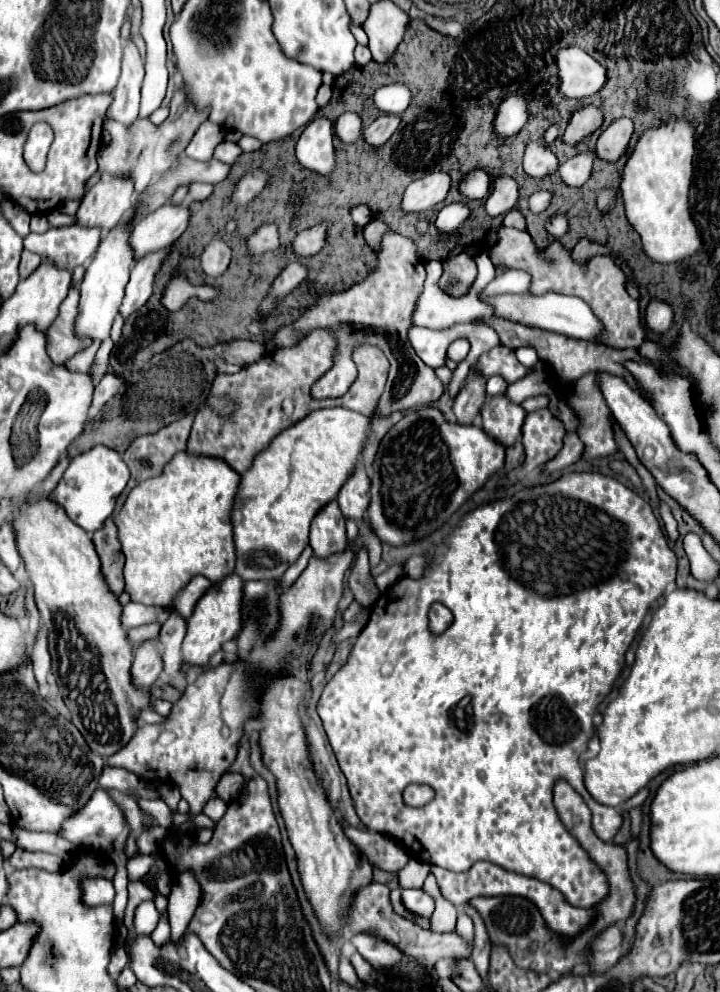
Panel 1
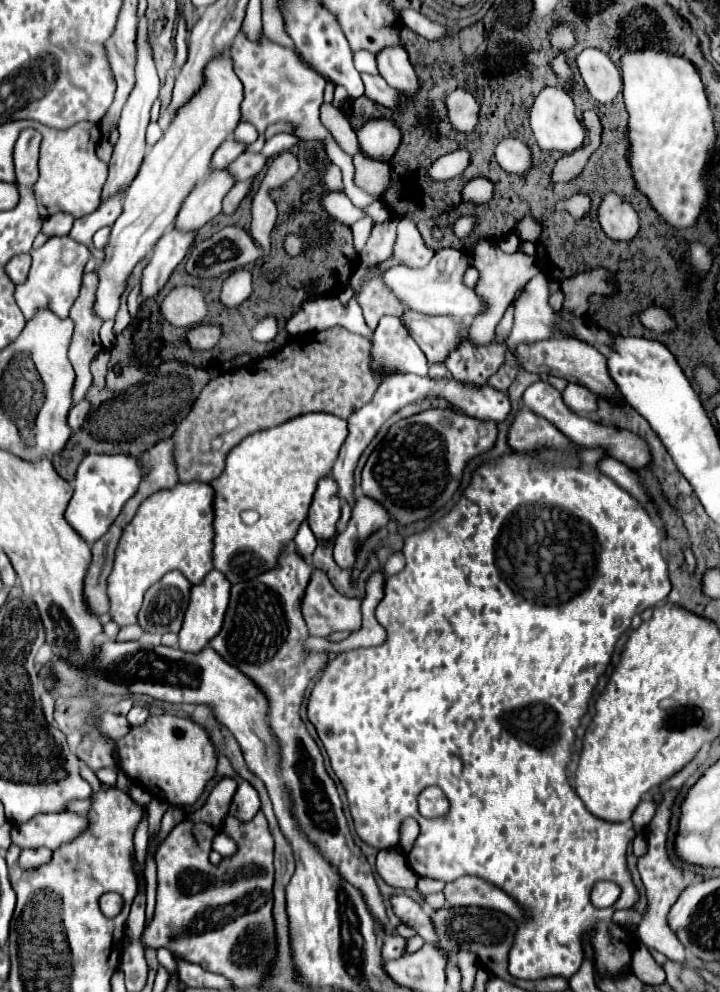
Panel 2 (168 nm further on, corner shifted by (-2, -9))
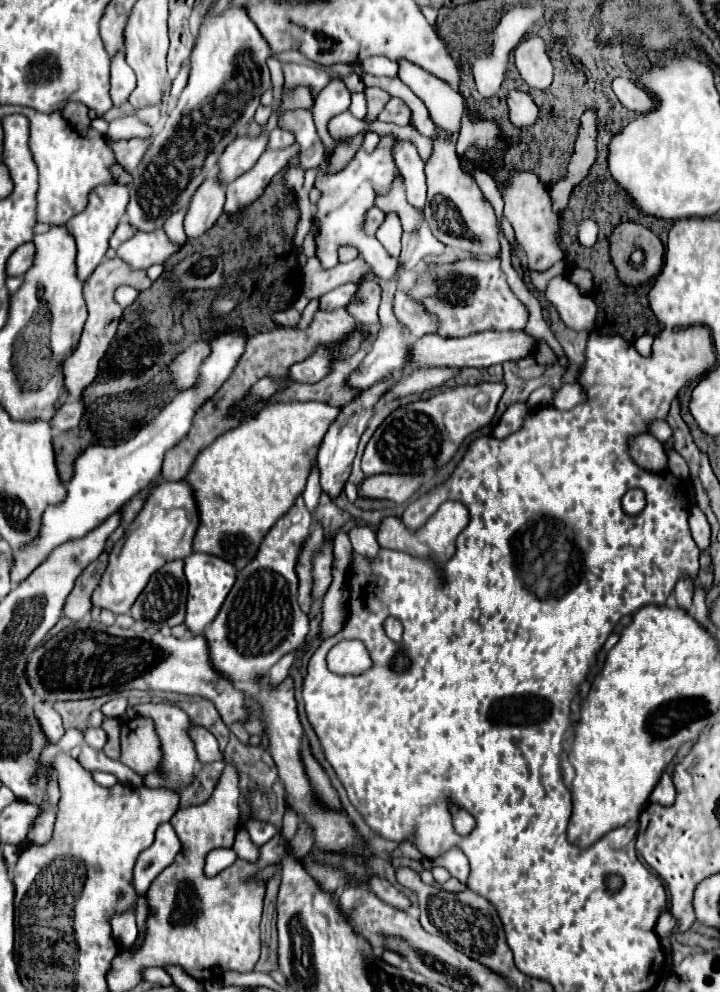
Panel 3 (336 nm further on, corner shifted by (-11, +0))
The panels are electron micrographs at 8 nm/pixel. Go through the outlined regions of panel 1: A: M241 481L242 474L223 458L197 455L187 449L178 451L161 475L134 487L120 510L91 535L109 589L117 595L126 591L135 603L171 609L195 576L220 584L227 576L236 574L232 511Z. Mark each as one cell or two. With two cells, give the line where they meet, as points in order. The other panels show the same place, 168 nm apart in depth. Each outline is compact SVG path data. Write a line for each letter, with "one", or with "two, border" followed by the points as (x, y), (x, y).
A: two, border (112, 516), (114, 525), (117, 528), (121, 552), (124, 556), (122, 571), (124, 590)

